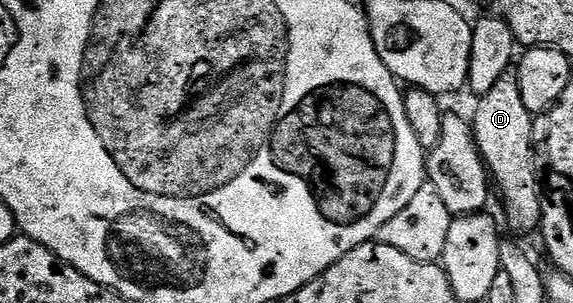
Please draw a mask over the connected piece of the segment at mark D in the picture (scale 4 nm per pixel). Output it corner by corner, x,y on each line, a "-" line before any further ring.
515,71
504,72
489,92
475,102
476,113
470,116
473,138
495,191
496,188
500,191
504,216
514,231
535,233
540,226
540,185
536,182
536,166
532,163
534,116
522,106

